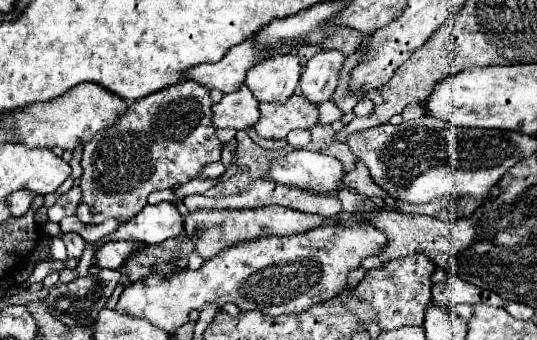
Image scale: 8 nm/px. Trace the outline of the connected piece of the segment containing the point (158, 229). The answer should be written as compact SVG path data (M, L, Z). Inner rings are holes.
M171 203L147 205L133 219L121 223L113 233L99 239L95 249L99 249L107 241L119 241L119 239L139 239L149 245L155 245L181 235L183 233L181 225L183 225L181 215L175 205Z

